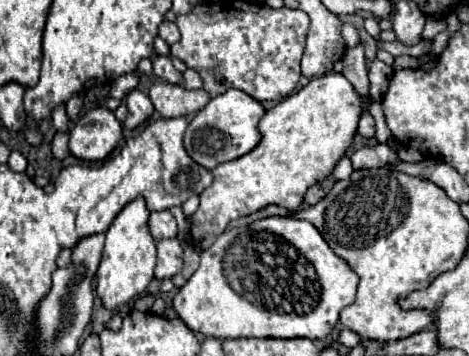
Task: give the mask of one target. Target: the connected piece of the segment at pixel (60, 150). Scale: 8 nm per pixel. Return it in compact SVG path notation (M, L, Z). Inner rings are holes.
M58 132L52 140L52 152L56 158L64 158L68 154L68 134L66 132Z

